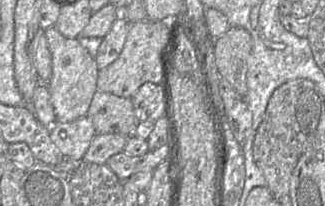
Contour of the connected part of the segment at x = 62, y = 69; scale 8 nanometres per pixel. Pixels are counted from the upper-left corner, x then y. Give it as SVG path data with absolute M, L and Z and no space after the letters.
M54 26L44 30L52 59L52 75L47 83L56 121L72 122L87 115L93 95L97 91L99 68L95 58L82 47L77 38L63 36Z

